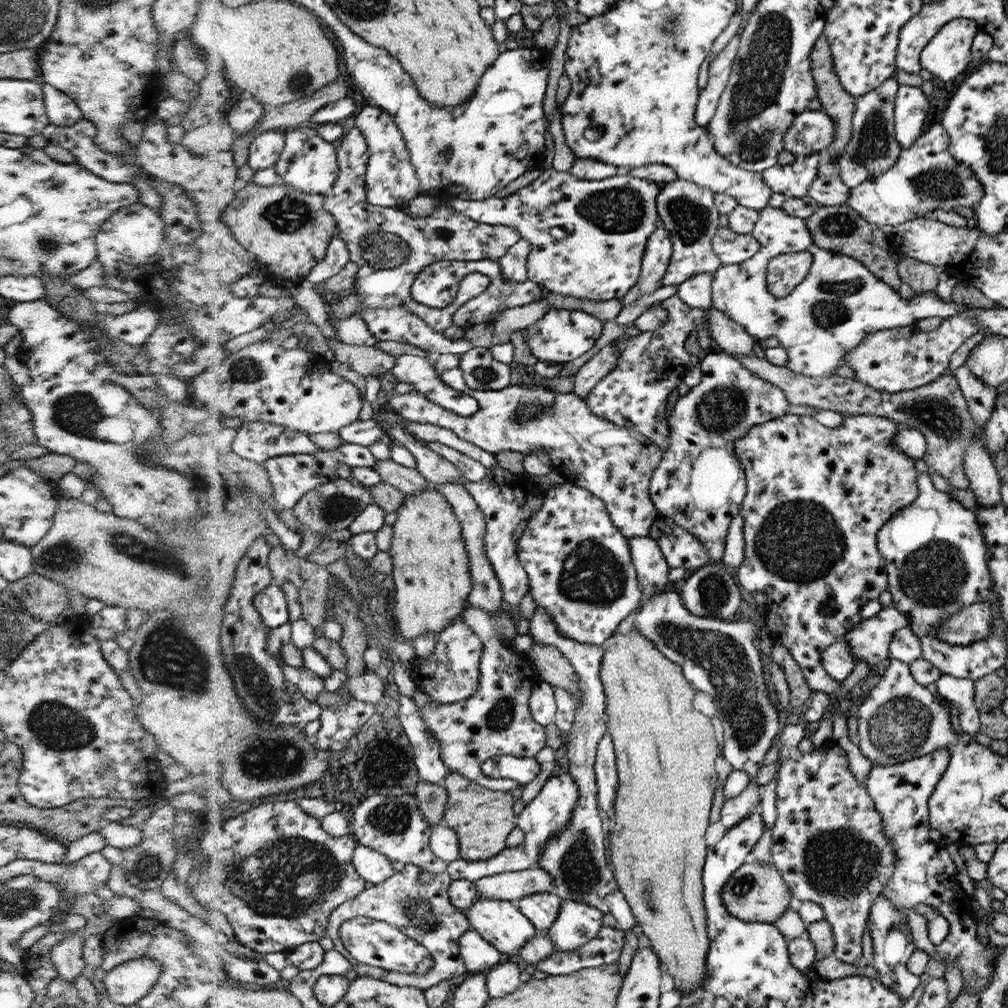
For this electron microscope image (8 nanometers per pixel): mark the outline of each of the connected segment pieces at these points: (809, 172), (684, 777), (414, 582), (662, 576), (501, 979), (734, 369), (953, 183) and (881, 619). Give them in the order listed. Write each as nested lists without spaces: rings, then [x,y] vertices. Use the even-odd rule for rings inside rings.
[[[818,153],[796,155],[792,163],[772,166],[763,170],[762,176],[773,192],[783,194],[785,198],[809,196],[810,188],[818,170]]]
[[[630,630],[624,636],[614,636],[614,646],[604,648],[602,657],[602,666],[600,667],[600,678],[603,684],[605,694],[605,717],[608,734],[612,737],[615,748],[615,763],[617,766],[617,776],[619,787],[617,788],[617,797],[615,798],[615,806],[613,820],[614,828],[610,834],[610,852],[611,861],[614,862],[615,875],[620,886],[622,894],[627,898],[627,902],[633,910],[635,922],[641,926],[641,930],[650,940],[650,944],[654,952],[659,956],[661,962],[667,966],[667,973],[674,980],[674,989],[682,992],[684,997],[688,997],[698,988],[703,988],[702,984],[706,982],[708,935],[706,934],[706,915],[704,912],[704,903],[702,902],[702,866],[704,858],[706,858],[706,826],[708,826],[708,816],[712,810],[712,798],[714,798],[714,788],[718,784],[718,774],[716,774],[716,766],[714,760],[720,754],[718,742],[716,742],[716,732],[714,726],[710,722],[708,716],[704,716],[702,712],[694,710],[692,702],[694,702],[694,694],[696,689],[692,688],[684,675],[684,671],[678,663],[672,662],[666,658],[661,651],[657,649],[646,636],[636,634],[636,630]]]
[[[438,486],[424,490],[422,494],[410,495],[404,508],[399,511],[399,519],[394,524],[395,537],[390,552],[395,561],[392,574],[396,586],[396,601],[394,612],[396,622],[403,636],[413,643],[422,634],[437,634],[438,636],[452,626],[452,621],[461,615],[465,608],[471,586],[470,566],[468,566],[467,546],[464,546],[461,524],[452,504],[446,495],[438,492]]]
[[[638,536],[630,537],[626,542],[631,546],[630,554],[636,567],[641,593],[650,598],[666,590],[669,567],[656,540]]]
[[[507,959],[486,972],[487,992],[489,996],[501,998],[512,994],[520,986],[520,973],[523,965],[517,959]]]
[[[709,351],[700,362],[702,378],[700,384],[679,397],[667,418],[671,428],[669,448],[661,456],[661,464],[653,470],[651,493],[654,506],[660,517],[671,519],[692,536],[696,536],[708,549],[708,564],[716,564],[725,556],[726,536],[732,519],[741,514],[746,496],[746,475],[740,459],[736,456],[734,443],[748,429],[785,416],[789,399],[785,390],[748,370],[740,359],[721,351]]]
[[[934,123],[916,143],[901,152],[893,168],[852,188],[846,205],[880,227],[904,224],[931,210],[954,213],[958,208],[973,210],[985,196],[985,190],[970,166],[958,162],[950,154],[950,142],[945,127]]]
[[[895,604],[890,606],[883,606],[881,610],[874,617],[865,618],[861,623],[856,624],[853,630],[850,630],[844,639],[846,643],[850,645],[851,652],[854,653],[854,658],[864,660],[870,665],[870,675],[873,676],[873,669],[876,664],[882,664],[885,660],[889,660],[889,645],[893,641],[894,634],[902,628],[908,628],[910,626],[908,615],[902,613],[897,609]]]

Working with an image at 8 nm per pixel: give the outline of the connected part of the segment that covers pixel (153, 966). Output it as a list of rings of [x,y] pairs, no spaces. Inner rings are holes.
[[[146,957],[117,964],[104,978],[104,987],[110,1002],[120,1006],[140,1002],[160,979],[162,968],[158,959]]]

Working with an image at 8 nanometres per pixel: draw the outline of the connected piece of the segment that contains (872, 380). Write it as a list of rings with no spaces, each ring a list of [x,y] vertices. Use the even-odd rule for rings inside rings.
[[[970,309],[948,317],[938,329],[924,332],[916,324],[898,328],[879,330],[867,336],[865,340],[849,350],[845,364],[856,371],[854,379],[864,382],[876,390],[885,393],[909,391],[929,385],[942,376],[950,366],[952,354],[964,344],[964,341],[981,330],[977,314]]]

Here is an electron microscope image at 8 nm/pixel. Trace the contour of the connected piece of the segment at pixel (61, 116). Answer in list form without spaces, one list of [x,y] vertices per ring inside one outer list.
[[[46,82],[41,84],[41,88],[49,124],[72,126],[83,117],[80,107],[66,94]]]

